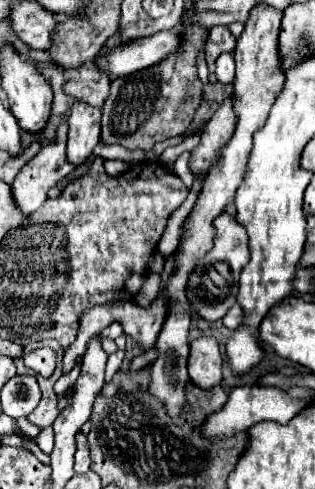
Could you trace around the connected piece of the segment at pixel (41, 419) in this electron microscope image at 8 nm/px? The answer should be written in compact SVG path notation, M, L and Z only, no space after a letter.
M44 340L44 344L52 346L58 354L58 364L56 364L56 372L52 374L52 378L44 380L44 378L38 378L40 380L40 390L42 390L42 400L40 404L34 408L34 412L30 412L28 420L38 426L38 428L46 428L46 424L54 424L56 416L58 416L58 400L56 400L56 392L54 392L54 382L62 376L62 356L64 356L64 348L58 340Z

